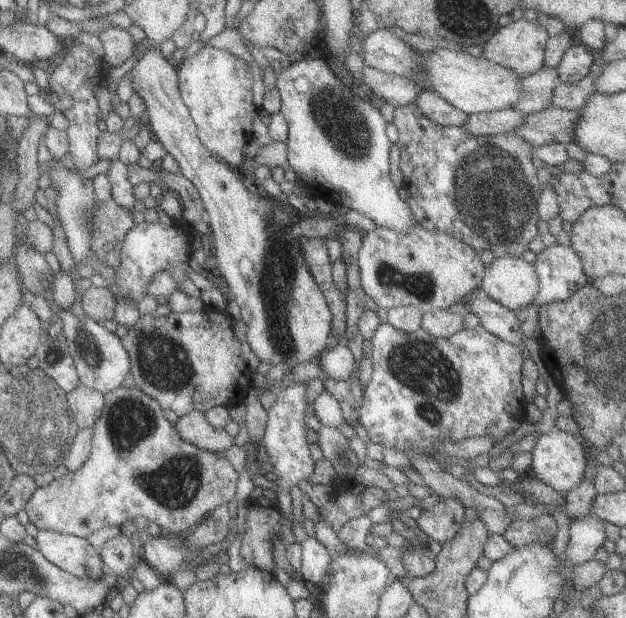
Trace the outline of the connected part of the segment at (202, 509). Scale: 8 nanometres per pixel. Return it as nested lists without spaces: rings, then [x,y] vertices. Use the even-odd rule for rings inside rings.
[[[132,385],[131,387],[119,386],[111,391],[103,394],[103,409],[101,409],[101,415],[97,417],[97,421],[92,425],[92,439],[90,445],[90,452],[87,459],[83,462],[83,465],[77,469],[77,471],[67,472],[63,477],[59,479],[52,479],[47,485],[37,487],[35,491],[29,496],[27,503],[25,503],[25,513],[29,519],[29,522],[33,523],[38,530],[55,531],[55,533],[62,533],[80,538],[85,538],[90,533],[97,533],[102,527],[118,526],[119,533],[126,536],[132,545],[135,545],[136,552],[141,546],[141,535],[139,533],[145,533],[145,527],[149,523],[157,525],[157,535],[160,536],[160,529],[169,535],[184,536],[198,521],[201,521],[203,517],[213,511],[220,505],[226,505],[231,501],[235,495],[235,482],[237,481],[238,473],[223,459],[223,456],[208,452],[207,450],[199,449],[186,441],[181,441],[173,429],[173,424],[170,423],[165,417],[163,417],[163,410],[159,407],[159,404],[150,397],[147,397],[144,393],[138,390],[137,387]],[[131,520],[133,529],[127,527],[125,522]]]

